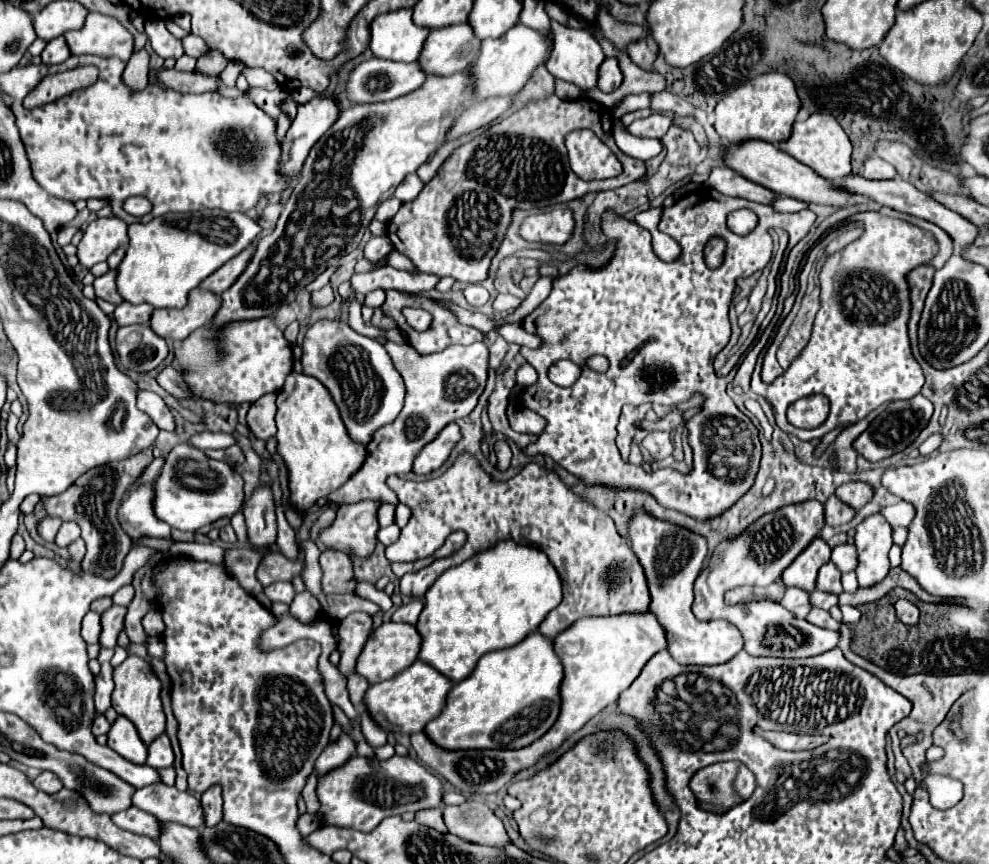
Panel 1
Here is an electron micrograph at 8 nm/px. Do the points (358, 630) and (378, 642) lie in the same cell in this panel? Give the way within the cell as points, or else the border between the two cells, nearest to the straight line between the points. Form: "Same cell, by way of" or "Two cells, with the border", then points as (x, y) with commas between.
Two cells, with the border (355, 670), (356, 661), (360, 656), (360, 653), (363, 651), (364, 645), (367, 643), (368, 637), (371, 635), (372, 630)

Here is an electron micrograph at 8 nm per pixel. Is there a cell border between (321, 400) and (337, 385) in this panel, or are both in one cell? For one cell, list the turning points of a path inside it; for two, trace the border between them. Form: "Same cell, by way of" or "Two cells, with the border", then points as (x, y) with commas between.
Two cells, with the border (303, 372), (307, 376), (316, 378), (327, 388), (339, 409), (341, 420), (343, 420), (343, 424), (345, 424), (347, 429), (347, 434), (356, 443)

